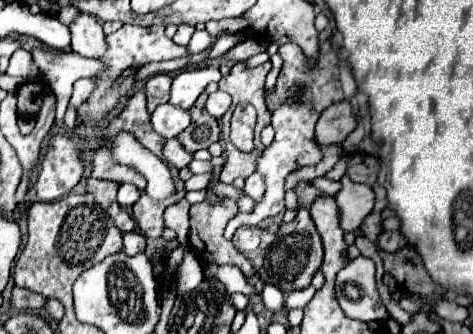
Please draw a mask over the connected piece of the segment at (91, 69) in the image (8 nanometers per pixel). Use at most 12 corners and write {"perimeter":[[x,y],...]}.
{"perimeter":[[37,49],[33,59],[64,118],[73,83],[103,73],[103,61]]}

